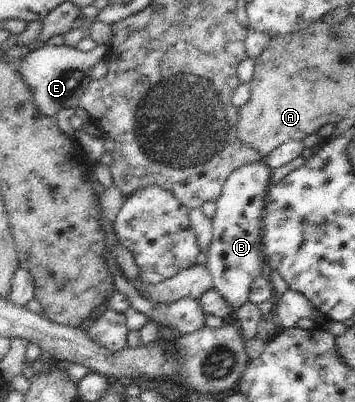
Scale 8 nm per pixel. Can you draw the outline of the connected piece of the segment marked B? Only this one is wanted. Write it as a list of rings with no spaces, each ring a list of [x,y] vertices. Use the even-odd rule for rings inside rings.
[[[265,160],[238,168],[229,177],[221,198],[215,202],[213,236],[206,251],[208,259],[205,265],[213,273],[214,288],[220,290],[236,310],[251,301],[252,286],[267,265],[263,246],[267,226],[266,208],[275,185],[273,174],[275,170]]]

